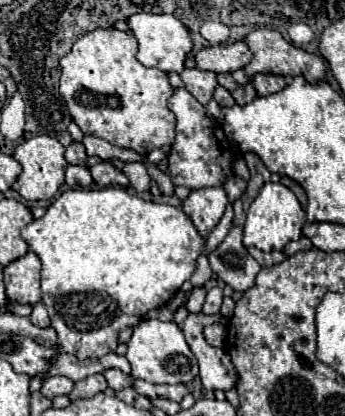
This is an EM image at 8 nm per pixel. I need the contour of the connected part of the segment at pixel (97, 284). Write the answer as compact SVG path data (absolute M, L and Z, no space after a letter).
M102 188L102 190L66 190L62 192L46 210L46 214L38 220L32 220L26 228L22 228L22 238L26 240L28 248L40 258L42 262L42 300L48 308L50 320L52 320L52 328L58 334L58 346L60 352L66 354L74 354L76 358L100 358L104 354L110 354L116 350L118 346L118 334L124 328L136 326L140 316L144 316L148 310L154 310L158 306L164 306L184 284L184 280L188 280L196 268L196 258L200 256L200 252L204 252L204 240L200 238L198 230L194 228L192 220L176 206L168 206L168 204L158 204L158 202L148 202L142 200L134 194L128 194L122 188Z

